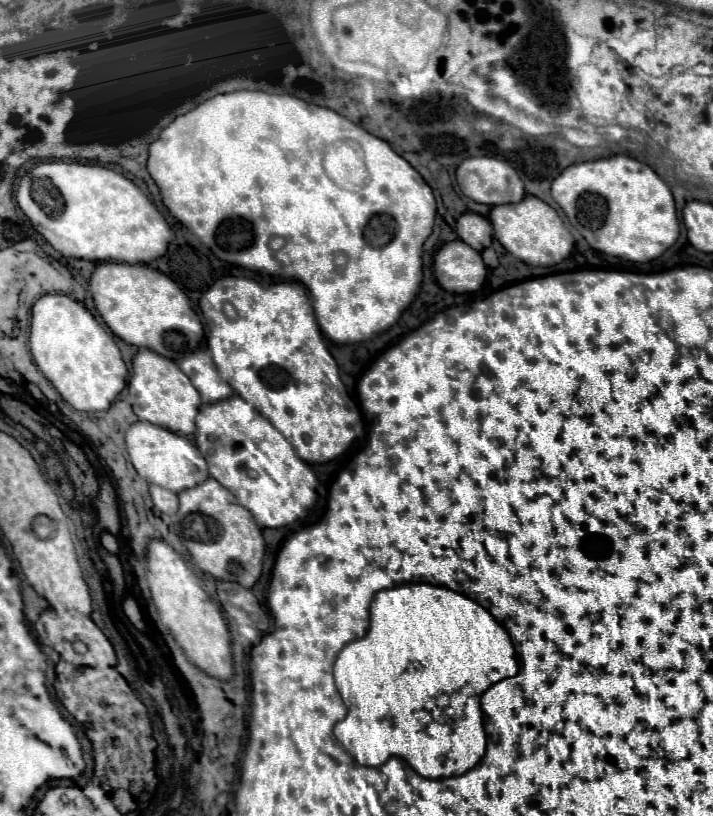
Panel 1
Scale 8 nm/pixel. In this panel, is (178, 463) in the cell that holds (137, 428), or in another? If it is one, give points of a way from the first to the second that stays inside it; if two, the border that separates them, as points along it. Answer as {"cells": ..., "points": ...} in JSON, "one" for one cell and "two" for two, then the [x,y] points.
{"cells":"one","points":[[158,444]]}

